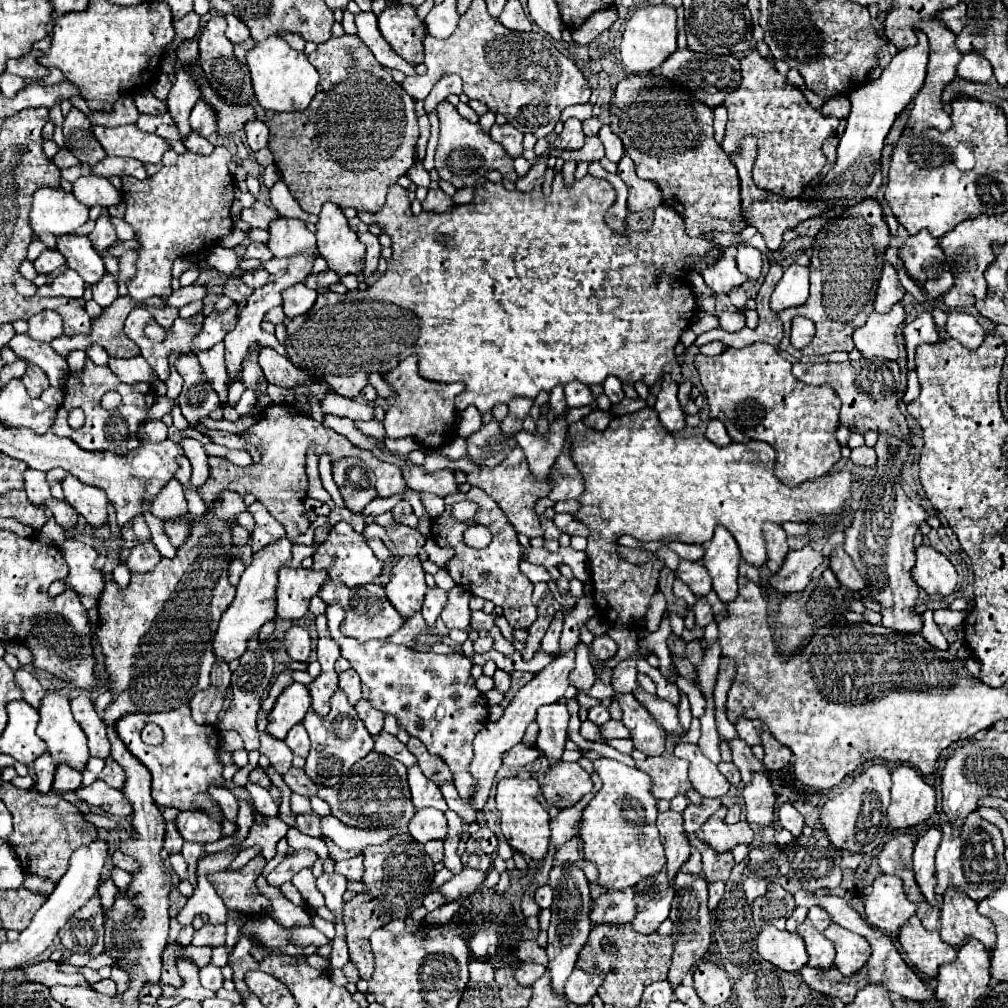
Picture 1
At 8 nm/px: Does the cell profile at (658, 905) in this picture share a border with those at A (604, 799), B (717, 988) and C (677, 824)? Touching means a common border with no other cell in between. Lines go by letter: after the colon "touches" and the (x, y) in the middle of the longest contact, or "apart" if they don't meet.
A: touches (648, 875)
B: apart
C: touches (667, 875)

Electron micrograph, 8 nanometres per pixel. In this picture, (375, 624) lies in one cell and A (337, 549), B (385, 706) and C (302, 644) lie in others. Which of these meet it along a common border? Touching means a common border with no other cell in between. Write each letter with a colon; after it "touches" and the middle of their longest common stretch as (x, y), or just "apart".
A: touches (347, 586)
B: touches (346, 635)
C: apart

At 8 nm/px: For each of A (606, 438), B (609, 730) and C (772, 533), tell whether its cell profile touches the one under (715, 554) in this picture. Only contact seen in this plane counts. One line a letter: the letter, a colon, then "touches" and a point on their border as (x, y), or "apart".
A: touches (729, 533)
B: apart
C: apart

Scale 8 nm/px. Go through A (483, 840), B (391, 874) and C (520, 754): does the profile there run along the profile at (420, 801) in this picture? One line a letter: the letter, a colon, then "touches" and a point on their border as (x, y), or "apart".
A: apart
B: apart
C: apart

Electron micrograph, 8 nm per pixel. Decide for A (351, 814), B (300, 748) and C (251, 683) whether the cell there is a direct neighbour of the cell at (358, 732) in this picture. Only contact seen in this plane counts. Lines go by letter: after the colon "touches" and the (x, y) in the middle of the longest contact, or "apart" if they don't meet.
A: touches (341, 778)
B: touches (309, 739)
C: apart

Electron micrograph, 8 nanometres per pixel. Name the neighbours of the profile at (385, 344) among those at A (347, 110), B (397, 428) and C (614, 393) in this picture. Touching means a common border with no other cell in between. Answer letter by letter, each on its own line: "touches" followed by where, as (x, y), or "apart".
A: touches (381, 204)
B: touches (430, 379)
C: touches (614, 376)

